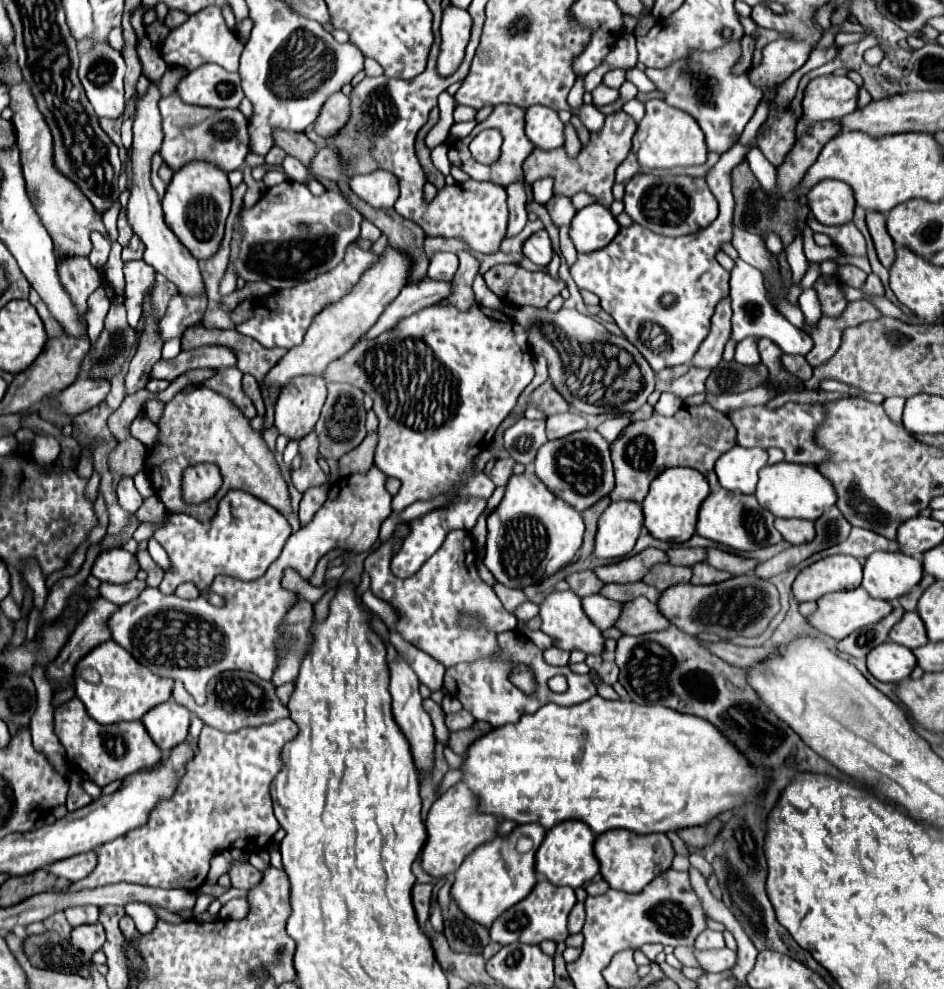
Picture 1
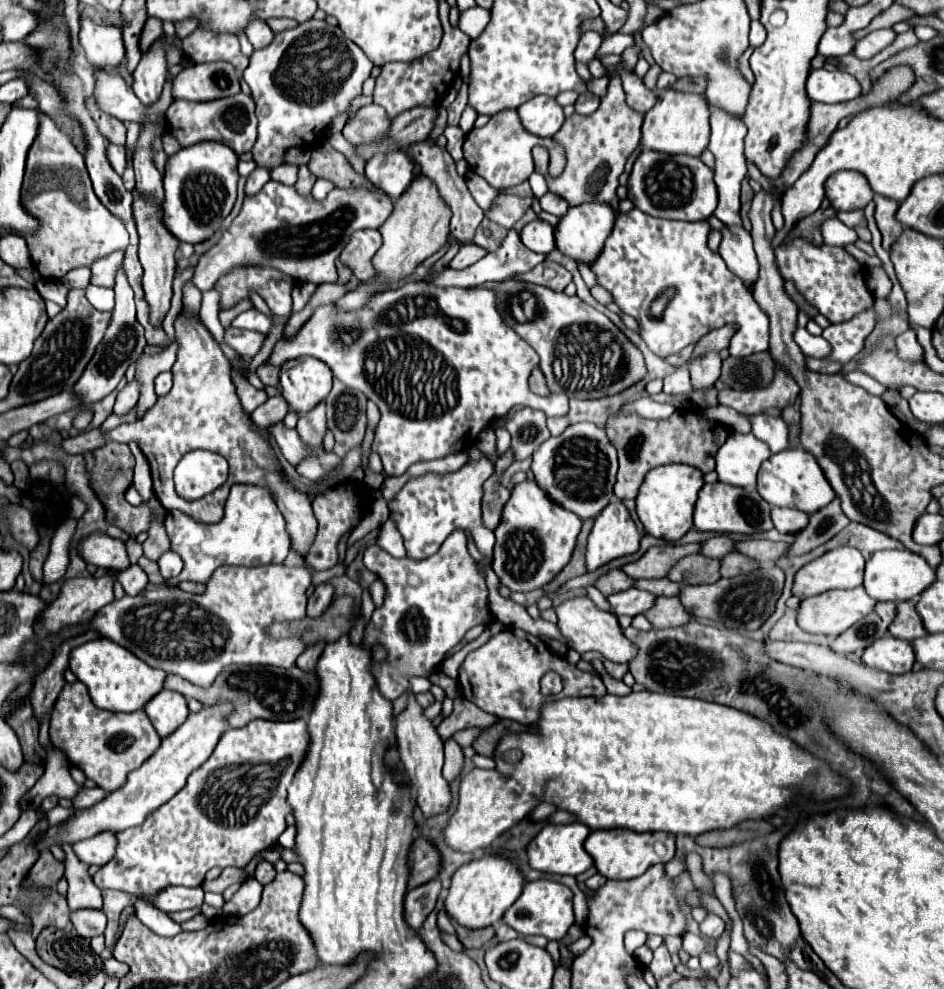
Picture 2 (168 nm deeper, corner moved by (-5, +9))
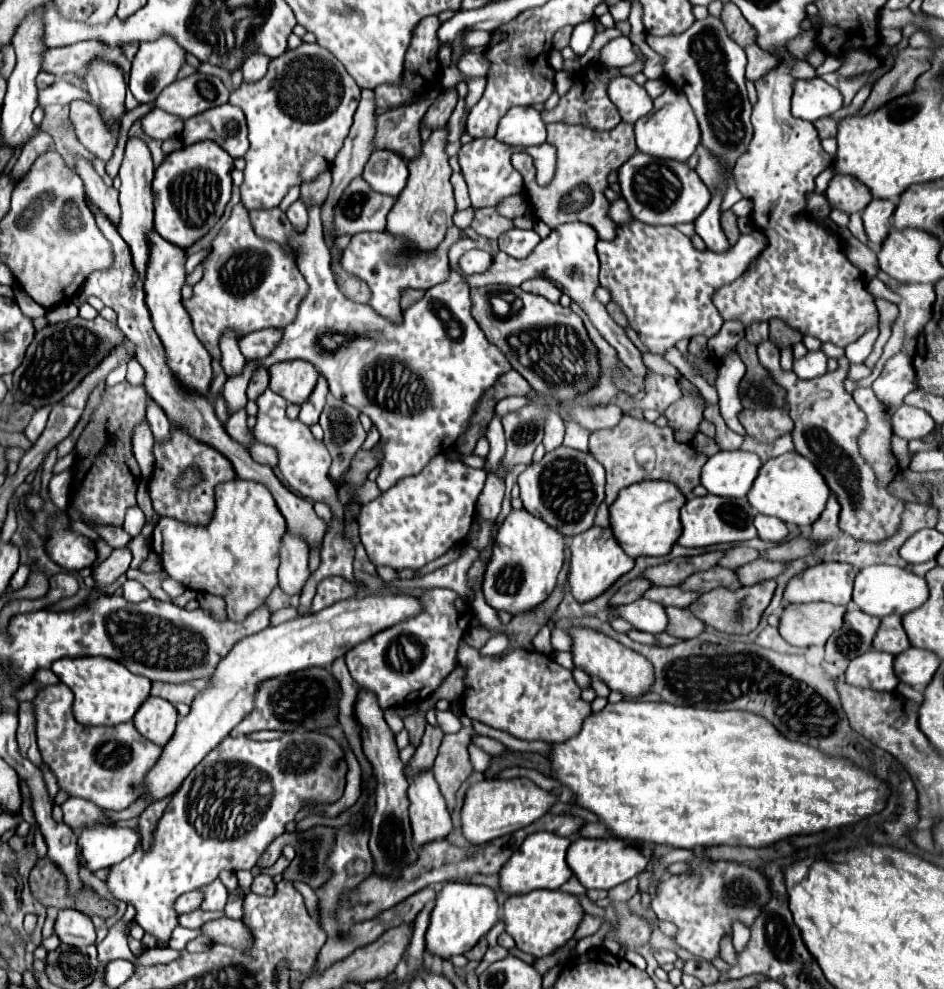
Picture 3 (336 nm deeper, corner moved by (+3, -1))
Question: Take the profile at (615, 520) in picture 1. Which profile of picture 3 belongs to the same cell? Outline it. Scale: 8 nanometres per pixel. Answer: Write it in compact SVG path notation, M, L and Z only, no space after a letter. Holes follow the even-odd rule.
M594 526L582 534L576 534L570 542L570 552L572 552L572 560L570 560L568 586L570 586L572 596L580 604L590 602L590 600L598 598L600 594L604 594L620 576L624 576L626 572L630 572L634 568L634 560L628 558L624 554L624 550L620 550L616 538L612 536L612 530L608 530L608 528Z

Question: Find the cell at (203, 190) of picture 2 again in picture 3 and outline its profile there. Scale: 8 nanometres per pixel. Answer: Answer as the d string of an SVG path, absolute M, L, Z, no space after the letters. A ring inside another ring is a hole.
M198 142L192 146L184 146L180 150L170 152L164 162L156 168L154 172L154 180L152 180L152 192L154 192L154 228L156 232L166 238L168 242L180 246L180 248L188 248L192 246L198 238L202 238L222 216L224 206L230 200L230 190L232 190L232 178L230 172L234 168L234 160L230 158L230 154L216 146L216 142Z

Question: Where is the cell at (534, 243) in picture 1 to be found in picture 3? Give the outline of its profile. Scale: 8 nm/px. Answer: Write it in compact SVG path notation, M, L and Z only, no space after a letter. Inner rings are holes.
M510 228L498 238L500 250L512 258L526 258L536 248L538 242L540 236L534 230L518 230L518 228Z

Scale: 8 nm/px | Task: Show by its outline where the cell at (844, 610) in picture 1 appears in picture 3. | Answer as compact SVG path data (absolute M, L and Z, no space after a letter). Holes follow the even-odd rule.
M826 602L788 604L780 614L780 636L792 646L824 646L842 626L846 608Z

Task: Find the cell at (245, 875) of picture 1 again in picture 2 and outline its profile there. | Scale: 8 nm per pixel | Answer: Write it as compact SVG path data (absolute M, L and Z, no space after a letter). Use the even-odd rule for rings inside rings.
M262 860L262 862L256 866L254 878L256 878L260 884L268 884L274 876L276 876L276 870L274 870L274 866L272 866L270 862L264 862L264 860Z

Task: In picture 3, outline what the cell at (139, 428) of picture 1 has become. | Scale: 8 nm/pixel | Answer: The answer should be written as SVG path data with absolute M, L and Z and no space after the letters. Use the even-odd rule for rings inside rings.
M64 470L64 472L56 474L56 476L50 480L50 484L48 484L50 500L54 502L54 506L58 506L58 510L66 510L66 508L68 508L70 482L72 482L72 470Z

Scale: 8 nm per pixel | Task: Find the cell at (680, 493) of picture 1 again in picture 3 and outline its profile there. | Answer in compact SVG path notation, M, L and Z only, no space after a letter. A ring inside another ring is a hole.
M646 480L620 490L610 510L610 528L620 548L630 556L666 556L682 534L680 508L684 506L684 494L670 482Z

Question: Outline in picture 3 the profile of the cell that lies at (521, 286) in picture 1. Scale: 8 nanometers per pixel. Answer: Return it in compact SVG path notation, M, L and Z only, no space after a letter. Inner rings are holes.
M532 278L532 280L526 280L522 286L520 286L524 292L532 292L532 294L540 294L544 298L548 298L550 302L558 302L562 292L546 278Z

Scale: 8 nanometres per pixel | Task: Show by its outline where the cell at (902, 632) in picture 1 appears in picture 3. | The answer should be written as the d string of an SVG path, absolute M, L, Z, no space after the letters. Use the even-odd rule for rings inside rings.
M898 614L882 618L876 638L872 642L872 648L878 652L888 652L892 656L910 648L910 642L908 642L906 632L902 628L902 618Z

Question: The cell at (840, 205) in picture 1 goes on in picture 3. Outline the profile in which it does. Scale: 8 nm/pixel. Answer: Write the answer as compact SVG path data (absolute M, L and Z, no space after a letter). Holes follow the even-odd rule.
M836 174L828 184L826 198L832 208L842 210L846 214L854 214L868 206L872 194L868 192L868 186L864 186L864 182L860 182L858 178Z

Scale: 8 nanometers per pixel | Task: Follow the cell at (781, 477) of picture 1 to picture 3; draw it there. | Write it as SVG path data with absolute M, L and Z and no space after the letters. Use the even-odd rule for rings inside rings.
M790 452L762 464L754 480L754 486L748 492L748 502L760 514L780 518L786 524L810 526L816 522L818 514L822 514L828 496L830 496L828 484L824 482L824 476L816 470L816 466L812 466L808 458Z

